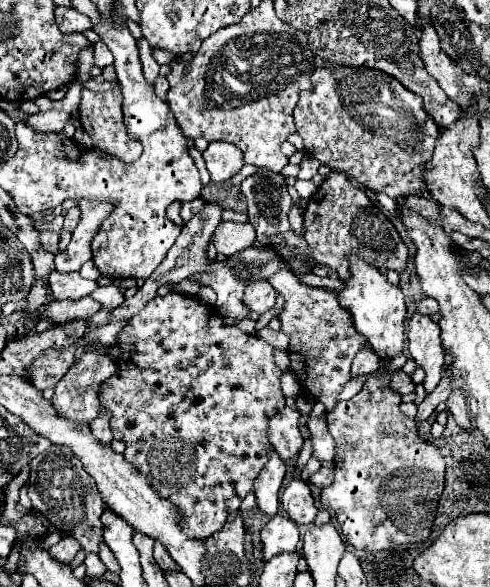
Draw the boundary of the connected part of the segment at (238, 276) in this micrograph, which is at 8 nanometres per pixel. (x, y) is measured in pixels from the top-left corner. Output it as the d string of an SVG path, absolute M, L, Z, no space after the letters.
M249 247L249 249L243 249L241 253L235 253L235 255L227 257L225 261L213 261L207 271L193 273L193 275L189 275L189 279L197 281L201 287L207 285L217 293L215 309L217 309L219 315L243 319L243 317L249 317L249 313L251 313L249 309L243 309L243 289L245 289L245 285L249 281L271 277L279 267L285 267L285 265L281 265L281 261L277 261L277 253L273 253L273 249Z

